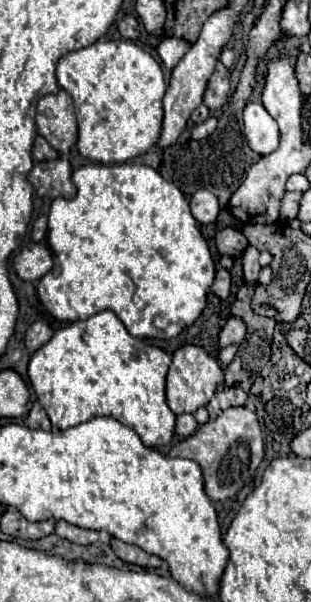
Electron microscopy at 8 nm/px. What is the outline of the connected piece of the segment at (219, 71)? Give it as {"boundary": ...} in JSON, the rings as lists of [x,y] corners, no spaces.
{"boundary":[[[217,62],[217,68],[215,68],[215,72],[213,72],[213,76],[211,76],[209,84],[207,84],[205,96],[203,96],[203,104],[211,112],[219,110],[227,102],[229,90],[231,90],[231,86],[229,86],[229,70],[221,62]]]}

